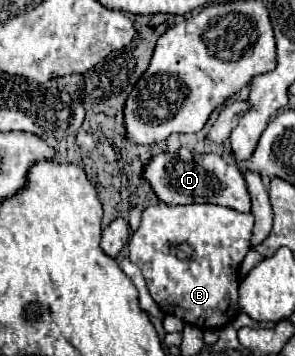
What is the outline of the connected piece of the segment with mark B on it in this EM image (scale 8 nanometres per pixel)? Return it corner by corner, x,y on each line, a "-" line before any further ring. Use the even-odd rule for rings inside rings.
157,203
143,211
141,227
129,239
127,257
141,269
153,301
165,315
175,315
199,329
217,329
239,313
239,265
251,249
251,229
251,213
209,203

